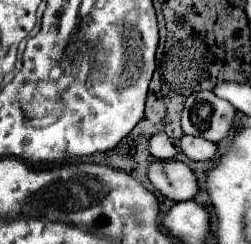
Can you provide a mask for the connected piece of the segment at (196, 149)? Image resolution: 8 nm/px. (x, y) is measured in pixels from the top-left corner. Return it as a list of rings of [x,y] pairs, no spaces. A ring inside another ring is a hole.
[[[184,135],[180,139],[180,149],[186,153],[188,159],[194,161],[210,161],[218,155],[218,147],[212,141],[204,141],[192,135]]]

